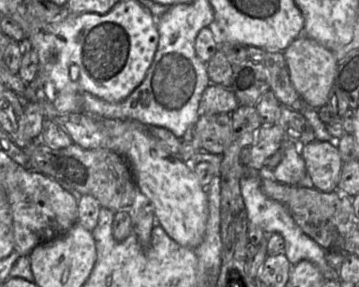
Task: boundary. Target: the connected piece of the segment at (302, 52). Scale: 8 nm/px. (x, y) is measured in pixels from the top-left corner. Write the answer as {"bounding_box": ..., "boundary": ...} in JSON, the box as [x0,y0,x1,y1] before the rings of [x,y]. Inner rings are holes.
{"bounding_box":[283,35,338,109],"boundary":[[[301,35],[283,51],[283,55],[291,83],[304,104],[315,109],[326,105],[338,63],[333,52],[317,41]]]}

